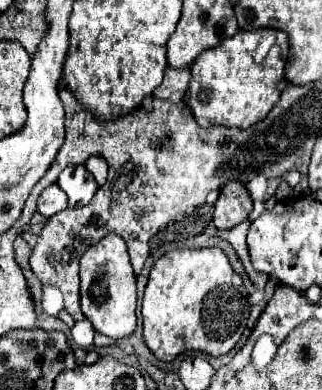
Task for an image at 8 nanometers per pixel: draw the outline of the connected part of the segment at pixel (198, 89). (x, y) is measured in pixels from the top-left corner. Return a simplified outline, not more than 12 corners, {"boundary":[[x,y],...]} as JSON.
{"boundary":[[239,30],[191,64],[201,128],[249,128],[279,102],[289,36]]}

